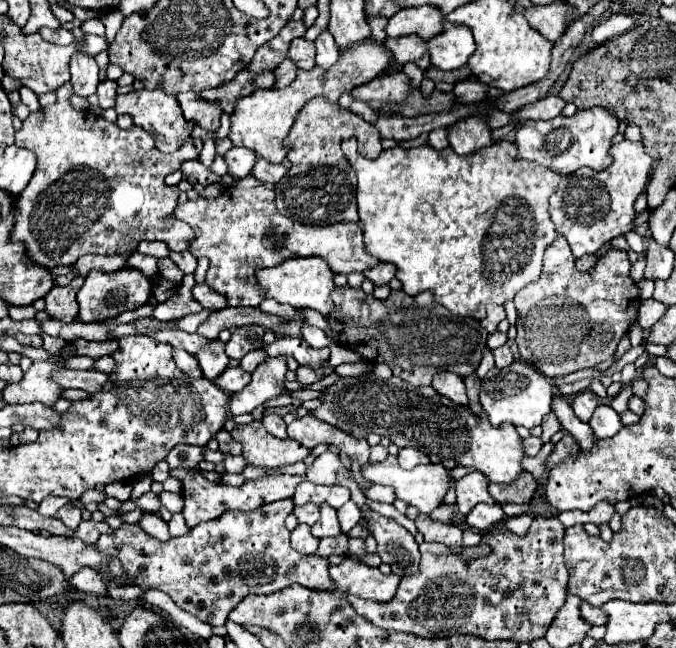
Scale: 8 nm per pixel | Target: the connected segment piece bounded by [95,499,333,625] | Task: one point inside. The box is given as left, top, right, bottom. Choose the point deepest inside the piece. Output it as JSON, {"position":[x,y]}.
{"position":[207,572]}

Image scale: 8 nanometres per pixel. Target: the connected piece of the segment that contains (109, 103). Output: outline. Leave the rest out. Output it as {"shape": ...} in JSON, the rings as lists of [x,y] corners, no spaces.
{"shape":[[[101,81],[97,87],[97,97],[99,97],[99,105],[103,109],[113,107],[115,97],[117,97],[117,83],[115,81]]]}

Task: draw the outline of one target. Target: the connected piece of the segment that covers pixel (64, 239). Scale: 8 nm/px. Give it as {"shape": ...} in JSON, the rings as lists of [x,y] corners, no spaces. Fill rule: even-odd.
{"shape":[[[69,83],[59,87],[55,95],[57,103],[29,115],[15,135],[17,147],[35,151],[37,167],[33,179],[15,201],[15,225],[11,231],[11,241],[23,243],[31,263],[45,269],[73,265],[81,255],[87,253],[133,253],[141,241],[163,241],[171,251],[185,251],[191,243],[191,229],[187,223],[175,221],[173,215],[179,189],[169,187],[163,179],[177,171],[183,161],[197,159],[193,141],[187,139],[177,153],[161,153],[151,141],[151,135],[147,135],[147,131],[141,127],[123,131],[103,117],[91,117],[87,111],[73,109],[69,103],[69,97],[73,95]]]}

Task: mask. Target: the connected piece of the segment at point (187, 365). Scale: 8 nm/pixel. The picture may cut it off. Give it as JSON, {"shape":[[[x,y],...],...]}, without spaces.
{"shape":[[[175,349],[175,351],[173,351],[173,359],[175,359],[177,367],[179,367],[183,373],[187,373],[189,377],[193,377],[193,379],[201,379],[201,377],[203,377],[203,371],[201,371],[197,359],[195,359],[193,355],[187,355],[187,351]]]}

